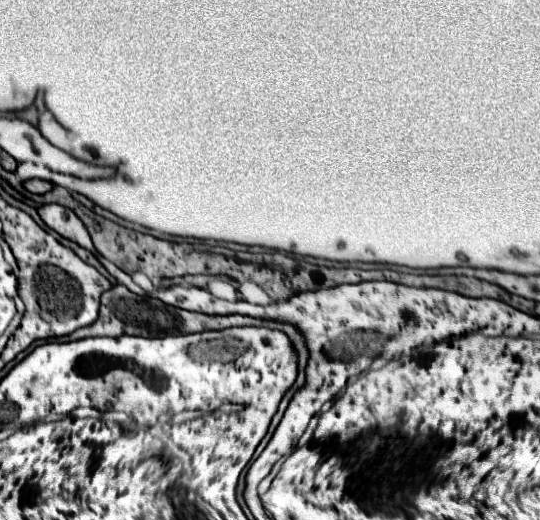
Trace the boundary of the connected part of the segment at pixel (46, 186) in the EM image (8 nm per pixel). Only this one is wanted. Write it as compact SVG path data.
M30 179L30 181L24 181L22 183L26 191L30 193L46 193L52 189L52 183L46 183L46 181L38 181L38 179Z

